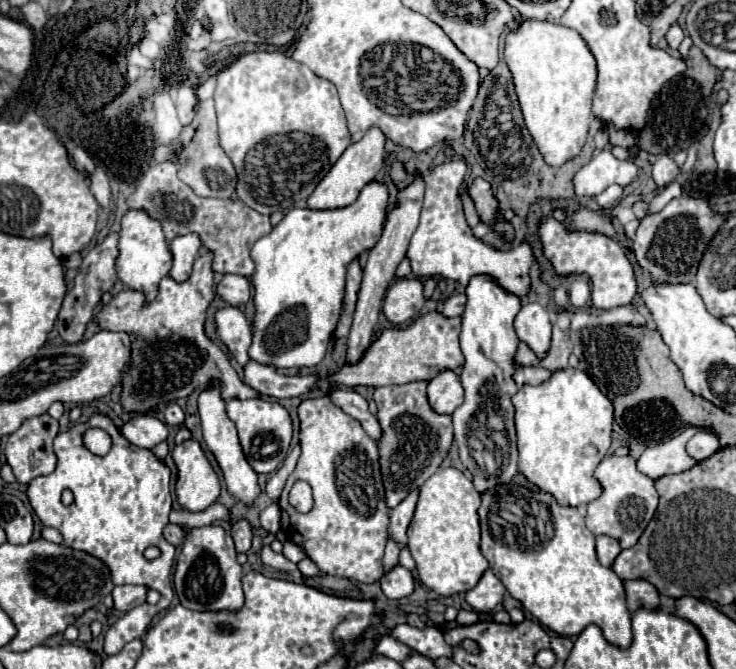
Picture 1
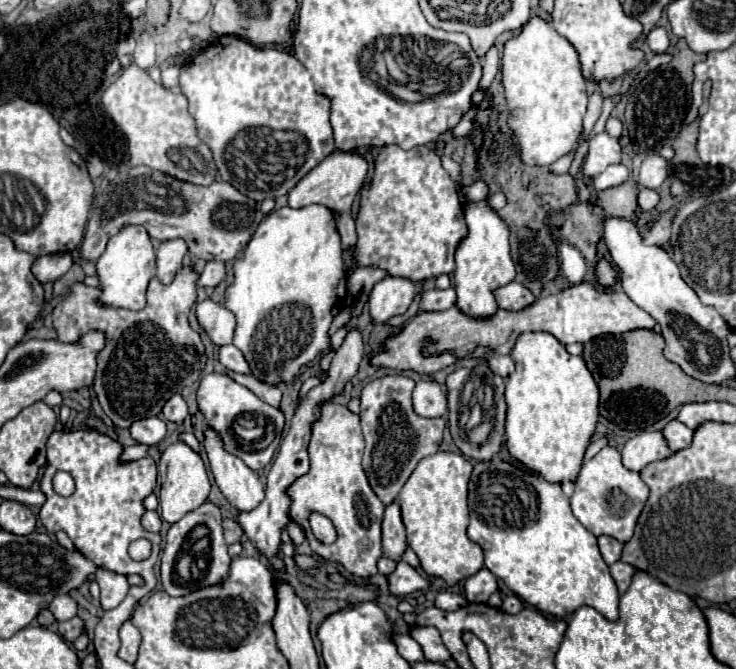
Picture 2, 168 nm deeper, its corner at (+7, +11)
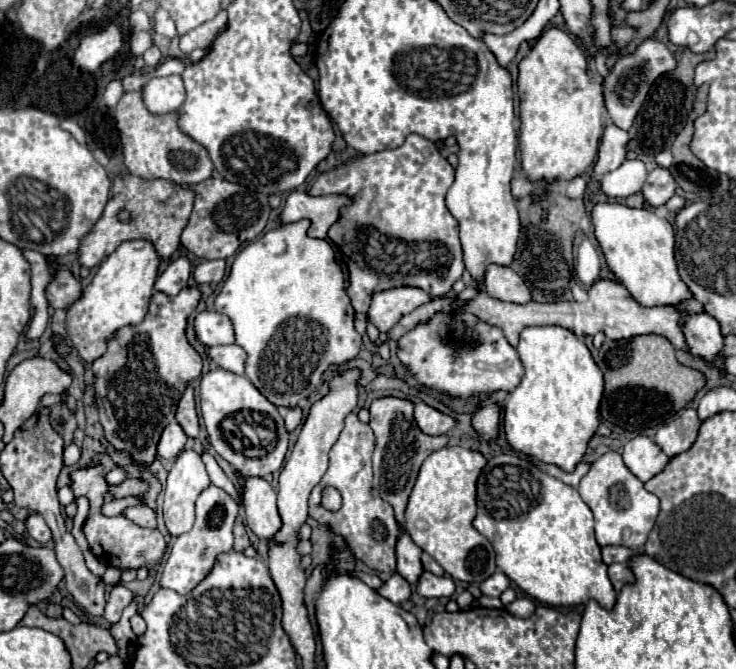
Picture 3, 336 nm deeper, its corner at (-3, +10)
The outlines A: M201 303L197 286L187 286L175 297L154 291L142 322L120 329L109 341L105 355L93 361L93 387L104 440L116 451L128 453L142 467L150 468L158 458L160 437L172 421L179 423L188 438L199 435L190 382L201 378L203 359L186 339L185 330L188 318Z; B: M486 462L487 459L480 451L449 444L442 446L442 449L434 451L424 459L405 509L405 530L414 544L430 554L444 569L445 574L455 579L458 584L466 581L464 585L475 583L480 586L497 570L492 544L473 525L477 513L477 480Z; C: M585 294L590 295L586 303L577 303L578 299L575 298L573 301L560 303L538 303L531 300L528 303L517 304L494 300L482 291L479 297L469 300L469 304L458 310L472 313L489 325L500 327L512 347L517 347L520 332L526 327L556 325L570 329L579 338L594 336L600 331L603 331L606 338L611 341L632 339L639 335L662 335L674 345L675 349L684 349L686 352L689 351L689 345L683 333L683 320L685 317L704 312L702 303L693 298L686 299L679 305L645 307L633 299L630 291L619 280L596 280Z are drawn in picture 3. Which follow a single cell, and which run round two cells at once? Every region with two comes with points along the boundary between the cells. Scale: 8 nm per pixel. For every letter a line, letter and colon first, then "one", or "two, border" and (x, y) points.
A: two, border (189, 382), (185, 386), (173, 411), (175, 420)
B: one
C: one

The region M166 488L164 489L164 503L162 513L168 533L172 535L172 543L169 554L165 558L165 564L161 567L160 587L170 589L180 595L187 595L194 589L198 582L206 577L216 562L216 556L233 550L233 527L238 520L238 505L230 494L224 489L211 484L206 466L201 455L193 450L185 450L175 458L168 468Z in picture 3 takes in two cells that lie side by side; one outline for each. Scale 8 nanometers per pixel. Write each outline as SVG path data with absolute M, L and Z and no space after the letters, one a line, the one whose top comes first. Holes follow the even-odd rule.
M193 450L182 451L168 468L168 471L162 513L168 533L175 539L192 529L195 522L196 500L198 500L200 493L211 484L211 481L201 455Z
M210 484L202 493L195 503L195 522L188 533L184 533L172 540L168 549L169 554L165 558L165 564L161 567L160 587L162 589L170 589L180 595L187 595L191 589L194 589L198 582L206 577L216 562L216 556L233 550L233 527L238 520L238 505L230 494L224 489Z

